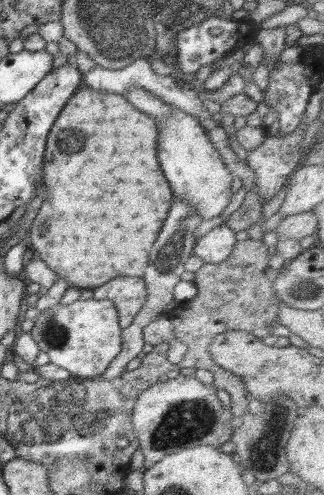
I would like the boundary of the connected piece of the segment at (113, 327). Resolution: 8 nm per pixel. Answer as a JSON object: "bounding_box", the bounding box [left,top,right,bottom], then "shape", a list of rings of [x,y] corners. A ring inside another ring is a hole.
{"bounding_box":[28,300,122,379],"shape":[[[77,300],[69,306],[57,306],[41,310],[28,332],[47,352],[52,364],[83,379],[99,378],[121,350],[122,328],[119,326],[118,313],[109,300]]]}

